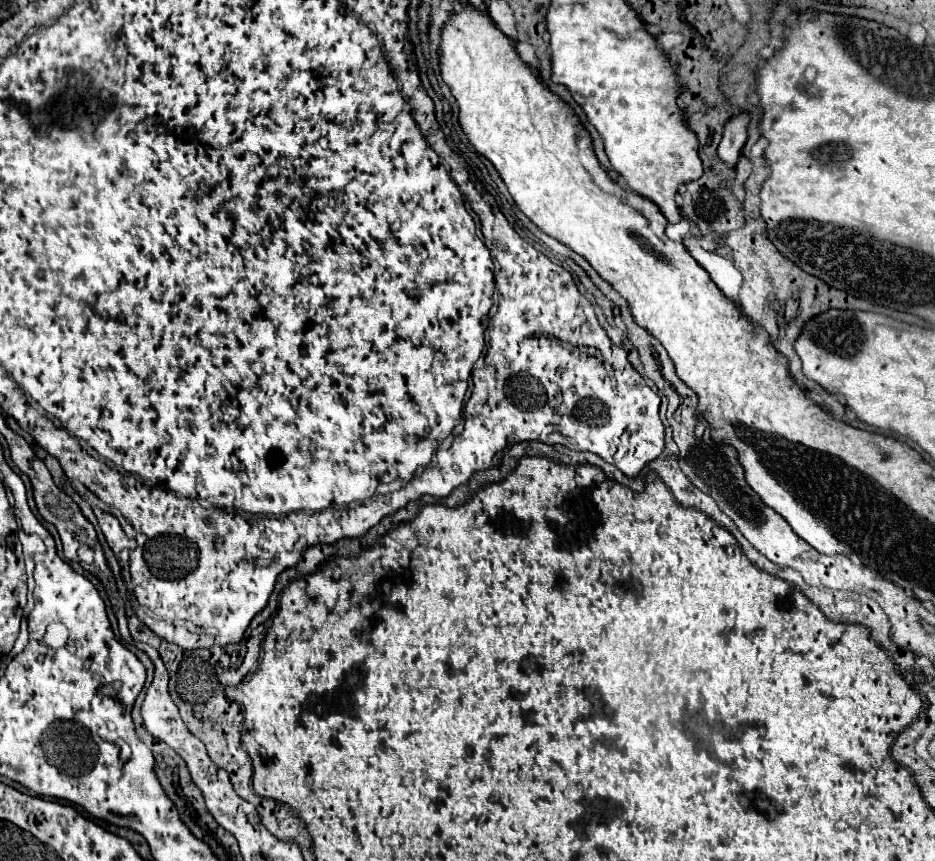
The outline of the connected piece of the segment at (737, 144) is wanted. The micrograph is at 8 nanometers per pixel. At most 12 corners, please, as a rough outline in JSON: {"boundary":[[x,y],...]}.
{"boundary":[[748,114],[724,124],[718,158],[736,168],[746,142]]}

